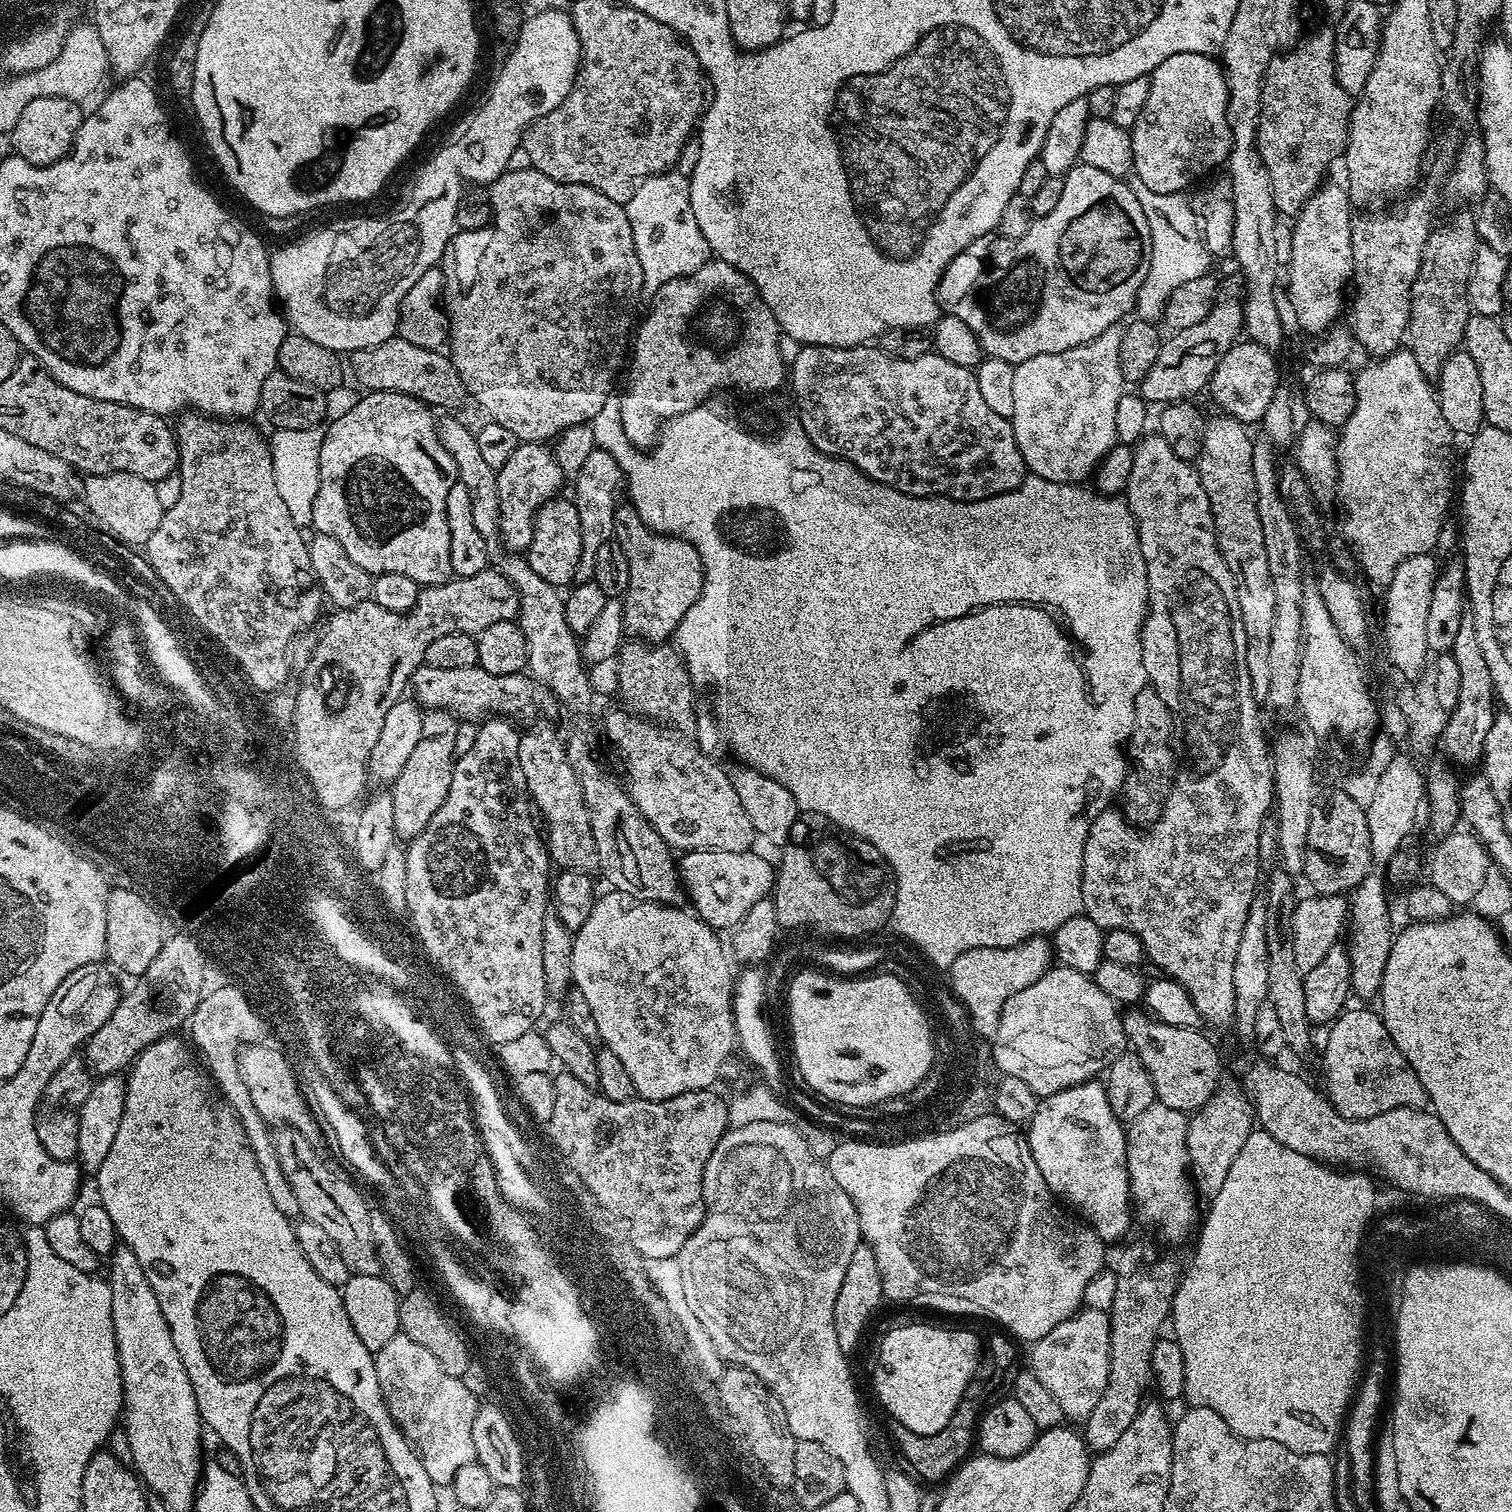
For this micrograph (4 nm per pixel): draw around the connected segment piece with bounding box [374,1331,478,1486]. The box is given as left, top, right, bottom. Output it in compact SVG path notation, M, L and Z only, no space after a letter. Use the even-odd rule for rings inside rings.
M399 1331L391 1338L380 1352L375 1353L374 1359L378 1386L394 1422L399 1424L404 1437L416 1449L433 1484L451 1485L457 1470L476 1459L472 1431L478 1397L459 1376L446 1374L438 1358L434 1358L426 1346L418 1346L418 1342L404 1332Z

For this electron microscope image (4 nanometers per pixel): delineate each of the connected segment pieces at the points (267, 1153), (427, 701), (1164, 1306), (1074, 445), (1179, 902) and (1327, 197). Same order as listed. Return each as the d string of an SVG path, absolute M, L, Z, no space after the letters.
M241 987L238 988L216 988L213 992L211 989L205 995L190 1021L193 1040L191 1043L202 1057L221 1097L236 1113L241 1126L244 1127L248 1145L250 1150L254 1150L254 1158L258 1158L258 1170L262 1170L262 1179L266 1181L266 1186L270 1189L270 1198L274 1206L278 1206L278 1210L282 1210L284 1216L296 1218L300 1216L298 1198L294 1198L294 1190L290 1190L290 1182L286 1182L286 1174L282 1174L282 1162L278 1162L278 1152L274 1150L273 1142L268 1139L264 1124L257 1119L257 1111L254 1110L250 1090L240 1073L235 1040L246 1042L249 1036L258 1037L264 1034L265 1028L257 1023L256 1017L252 1016L252 1012L245 1004L247 999L245 991Z
M423 663L412 675L410 692L421 709L443 710L465 721L480 722L493 714L500 718L534 715L536 699L539 698L540 692L542 693L542 688L531 675L524 672L490 674L487 670L482 670L479 664L446 670Z
M1140 1240L1132 1244L1120 1256L1116 1264L1116 1285L1112 1288L1112 1308L1110 1307L1110 1374L1106 1378L1106 1390L1102 1390L1102 1398L1098 1398L1098 1406L1090 1410L1088 1419L1083 1421L1082 1435L1084 1443L1093 1453L1105 1452L1118 1438L1130 1422L1140 1413L1144 1396L1150 1392L1150 1373L1152 1371L1152 1351L1157 1340L1161 1339L1160 1327L1165 1327L1172 1311L1172 1299L1176 1293L1177 1283L1182 1275L1182 1264L1172 1256L1160 1256L1160 1252L1148 1240Z
M1120 324L1110 326L1110 330L1106 330L1102 334L1098 334L1098 338L1094 338L1090 342L1086 342L1082 346L1074 346L1070 350L1062 350L1058 354L1038 354L1034 358L1026 358L1026 362L1015 365L1014 367L1014 414L1010 417L1012 421L1012 429L1014 430L1014 438L1018 438L1018 450L1022 450L1022 458L1024 459L1025 469L1033 476L1041 476L1050 482L1058 482L1059 484L1079 485L1084 479L1091 477L1096 469L1100 467L1100 463L1108 456L1110 449L1117 447L1116 431L1114 430L1114 417L1118 411L1118 398L1122 398L1122 394L1126 390L1126 383L1119 370L1118 350L1123 334L1123 327Z
M1158 434L1145 435L1135 445L1128 466L1128 487L1126 489L1128 508L1136 520L1136 533L1140 535L1140 553L1148 565L1148 613L1144 616L1144 625L1140 631L1142 642L1142 662L1148 675L1148 684L1166 702L1173 721L1178 725L1178 740L1184 743L1184 756L1188 759L1188 776L1181 775L1178 782L1173 783L1168 796L1164 799L1164 809L1156 823L1147 830L1137 830L1126 819L1123 811L1109 810L1098 814L1088 831L1084 857L1082 858L1082 902L1083 915L1092 919L1100 929L1130 930L1144 943L1145 957L1156 968L1161 968L1163 975L1169 980L1177 980L1186 991L1196 1007L1196 1013L1206 1025L1213 1024L1220 1028L1223 1024L1231 1025L1234 1014L1234 957L1238 954L1238 941L1242 938L1242 926L1246 926L1246 914L1250 914L1250 906L1258 898L1256 883L1260 880L1260 831L1264 821L1269 817L1274 806L1272 790L1272 755L1270 740L1264 737L1264 724L1260 721L1260 708L1257 698L1252 693L1250 674L1246 670L1246 634L1240 621L1240 613L1236 610L1236 583L1234 574L1230 574L1230 566L1222 558L1218 550L1218 538L1214 530L1214 514L1210 514L1210 498L1206 498L1206 490L1202 490L1200 475L1196 472L1193 461L1178 458L1170 445Z
M1325 182L1320 189L1304 203L1295 217L1296 225L1292 228L1292 253L1286 256L1286 272L1288 268L1288 300L1292 303L1292 312L1296 315L1296 324L1304 332L1323 334L1337 323L1340 311L1346 308L1346 293L1352 278L1352 200L1349 189L1343 183Z

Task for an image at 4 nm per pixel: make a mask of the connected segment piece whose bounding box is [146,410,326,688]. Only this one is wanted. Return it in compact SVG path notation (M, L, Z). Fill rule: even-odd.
M188 410L179 417L174 425L175 444L179 451L178 477L181 482L181 492L177 502L164 510L162 522L158 522L158 530L150 534L146 545L146 559L157 572L157 577L172 591L179 607L184 608L193 616L196 624L202 622L220 638L220 641L240 660L240 664L247 669L248 675L255 680L260 688L273 688L285 681L283 651L293 643L292 635L299 624L312 624L320 616L320 603L325 603L326 597L320 583L316 581L314 570L310 566L308 540L305 533L290 518L290 510L286 510L282 498L278 495L278 482L274 482L274 462L272 450L266 436L263 436L252 422L245 422L240 418L217 418L206 416L203 412Z

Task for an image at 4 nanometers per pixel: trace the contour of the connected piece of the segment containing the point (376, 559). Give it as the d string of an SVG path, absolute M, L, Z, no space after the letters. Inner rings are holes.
M368 392L361 395L356 406L343 415L338 422L324 428L324 441L320 451L320 481L318 482L318 498L314 498L311 527L321 536L329 536L342 546L346 558L354 562L354 566L362 566L362 570L371 572L373 577L386 574L406 574L406 578L414 578L421 586L429 584L445 584L453 579L450 566L450 526L446 522L446 494L450 494L450 486L458 483L454 458L442 446L437 417L429 405L418 398L398 394L397 392Z

